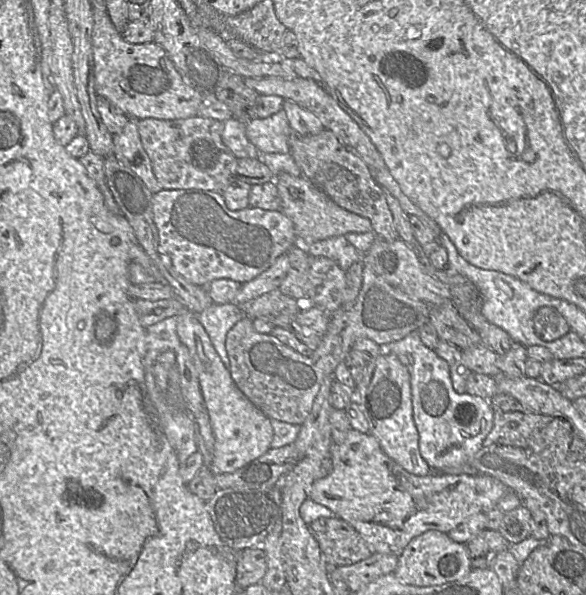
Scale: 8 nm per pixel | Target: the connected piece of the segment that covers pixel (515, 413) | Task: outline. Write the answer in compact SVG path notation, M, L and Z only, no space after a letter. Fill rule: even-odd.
M497 392L489 402L493 410L493 427L483 440L483 447L496 443L498 439L528 438L534 430L553 419L534 412L506 393Z

